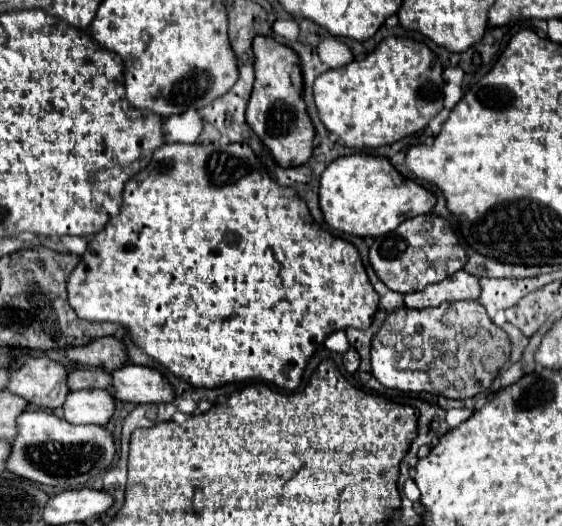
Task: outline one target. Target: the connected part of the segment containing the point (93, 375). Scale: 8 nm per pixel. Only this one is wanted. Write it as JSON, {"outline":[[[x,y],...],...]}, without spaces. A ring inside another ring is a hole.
{"outline":[[[84,368],[84,370],[74,370],[70,372],[68,378],[70,390],[84,390],[84,388],[112,388],[110,384],[110,372],[106,370],[94,370],[94,368]]]}

